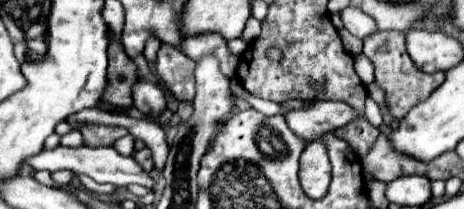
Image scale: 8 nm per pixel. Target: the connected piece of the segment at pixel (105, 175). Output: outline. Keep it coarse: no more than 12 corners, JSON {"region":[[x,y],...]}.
{"region":[[56,147],[26,159],[50,173],[68,169],[98,183],[154,189],[134,157],[114,147]]}

